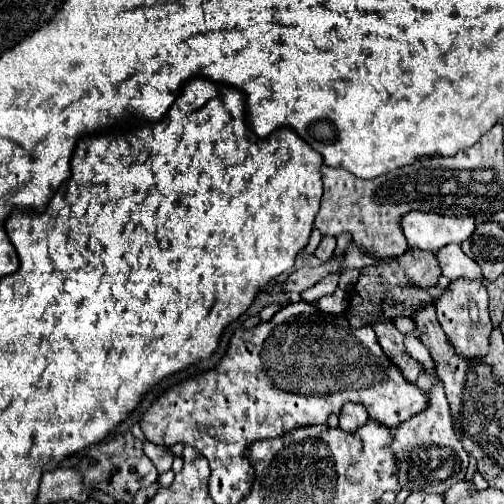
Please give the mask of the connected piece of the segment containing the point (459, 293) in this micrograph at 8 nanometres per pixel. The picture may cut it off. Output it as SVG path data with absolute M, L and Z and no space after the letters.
M455 279L455 283L449 283L449 287L445 287L443 295L439 297L437 319L447 335L447 341L455 347L455 353L463 355L465 359L485 359L485 355L489 353L489 335L493 331L493 325L489 319L487 303L487 287L471 279Z

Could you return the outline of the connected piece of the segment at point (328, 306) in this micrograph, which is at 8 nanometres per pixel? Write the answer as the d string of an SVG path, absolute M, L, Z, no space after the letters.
M337 289L333 291L331 295L325 295L317 301L317 307L323 311L323 313L331 313L331 315L341 315L347 307L347 293Z

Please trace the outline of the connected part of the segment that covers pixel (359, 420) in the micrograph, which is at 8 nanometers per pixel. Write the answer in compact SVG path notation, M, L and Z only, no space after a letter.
M347 403L343 407L343 413L339 417L339 427L343 431L357 431L359 427L363 427L363 423L367 423L369 415L365 411L363 405L355 405L355 403Z

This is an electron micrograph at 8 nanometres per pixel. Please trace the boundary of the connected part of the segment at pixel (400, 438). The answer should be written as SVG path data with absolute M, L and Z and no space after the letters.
M415 333L405 335L405 347L407 347L407 355L411 355L411 359L421 363L423 371L429 373L435 379L435 383L427 391L427 395L429 395L427 407L419 415L413 415L411 419L403 421L399 427L391 429L391 433L393 433L391 451L397 457L397 465L401 467L401 475L399 475L401 479L405 479L405 471L407 471L405 487L409 487L409 491L427 491L427 493L443 495L449 487L453 487L457 481L461 481L465 477L467 465L469 465L469 455L453 431L453 419L449 415L447 399L443 395L443 385L439 383L439 375L435 371L435 361L433 361L429 349L417 339Z

